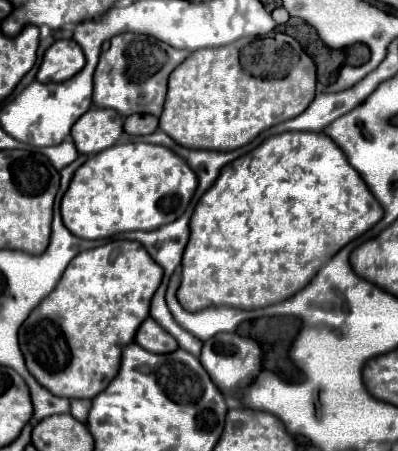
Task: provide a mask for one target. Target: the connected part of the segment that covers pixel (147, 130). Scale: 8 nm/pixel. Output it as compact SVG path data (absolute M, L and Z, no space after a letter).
M133 114L125 120L125 132L131 136L145 136L153 134L159 126L159 120L149 114Z

